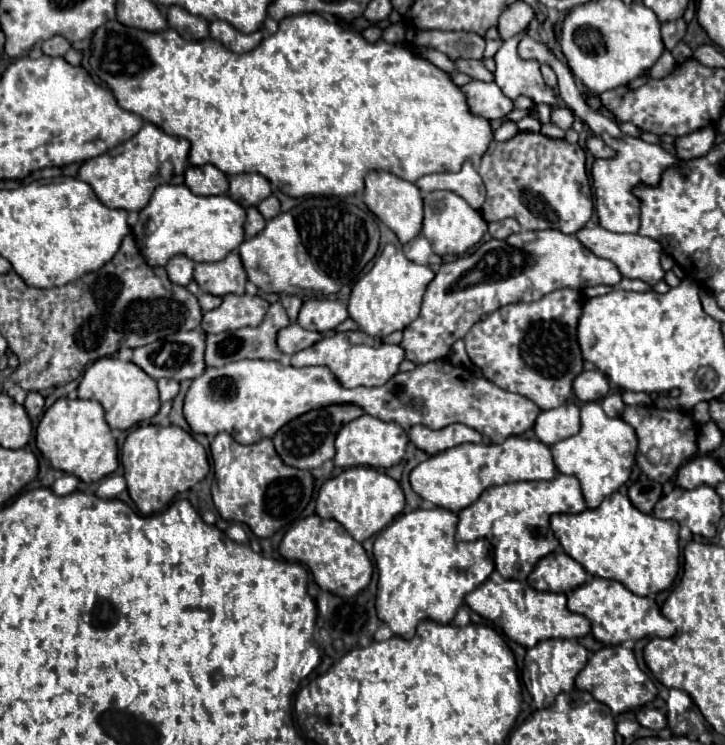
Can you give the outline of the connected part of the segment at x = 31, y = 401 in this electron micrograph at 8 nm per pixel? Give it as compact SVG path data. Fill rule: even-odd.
M30 391L28 397L26 397L26 401L24 401L24 409L26 409L26 413L32 419L40 417L44 413L44 397L40 393L36 393L36 391Z

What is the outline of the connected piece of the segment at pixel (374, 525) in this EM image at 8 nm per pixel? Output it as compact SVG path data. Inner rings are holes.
M356 466L344 469L340 475L330 477L318 491L316 515L322 519L334 519L346 527L346 531L362 543L364 539L382 531L398 517L404 509L404 493L400 485L382 470L372 467Z

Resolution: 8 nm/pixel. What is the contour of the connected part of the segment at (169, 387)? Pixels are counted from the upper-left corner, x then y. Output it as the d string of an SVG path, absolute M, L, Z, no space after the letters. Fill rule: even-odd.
M158 379L158 391L160 391L160 399L162 401L170 401L176 397L178 393L178 381L172 381L172 379Z

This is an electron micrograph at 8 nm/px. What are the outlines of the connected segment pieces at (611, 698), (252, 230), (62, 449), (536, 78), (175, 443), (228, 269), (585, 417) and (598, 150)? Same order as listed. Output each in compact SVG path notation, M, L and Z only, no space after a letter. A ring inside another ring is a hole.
M624 645L602 647L600 651L592 653L586 667L576 677L576 687L590 691L594 695L594 699L608 705L614 715L642 707L646 703L650 703L658 693L658 689L654 691L654 683L650 681L650 677L638 667L634 653Z
M250 207L248 209L248 217L246 217L246 223L244 223L244 233L246 237L254 237L258 235L266 225L266 219L262 219L262 215L258 215L258 209L256 207Z
M68 397L58 399L38 423L36 445L54 469L76 475L84 483L100 481L118 467L118 445L108 423L104 421L104 409L98 401Z
M524 29L516 37L506 39L504 45L498 49L498 53L494 55L494 61L496 61L496 73L494 73L496 79L494 81L502 89L502 93L510 99L514 99L518 95L526 95L536 105L546 103L546 105L554 107L554 105L558 105L558 97L544 83L544 79L540 75L540 65L534 61L524 61L516 53L518 39L522 39L526 35L527 31Z
M140 425L134 429L122 445L122 465L128 493L142 515L152 515L166 509L176 493L188 491L210 471L204 447L176 425Z
M232 251L226 259L218 263L196 263L194 281L202 291L216 297L224 297L228 293L242 295L246 291L248 277L242 267L240 255Z
M586 403L580 409L582 427L574 437L562 439L550 447L554 465L560 473L574 475L580 481L584 501L588 509L596 509L604 497L612 495L622 487L632 471L636 457L636 433L620 417L608 417L600 403Z
M590 135L588 139L586 139L586 147L588 147L588 151L594 155L594 157L612 157L614 155L614 151L610 151L610 147L606 147L604 143L602 143L602 139L600 137L596 137L596 135Z

